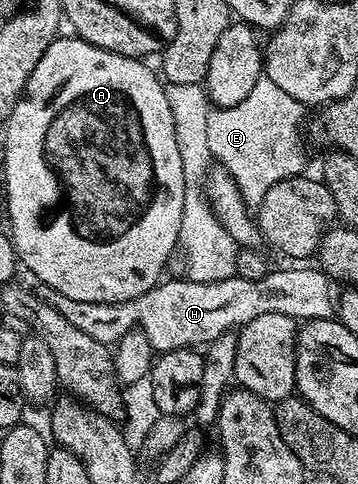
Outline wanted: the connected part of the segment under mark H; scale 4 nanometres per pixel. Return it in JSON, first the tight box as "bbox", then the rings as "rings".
{"bbox":[34,264,338,351],"rings":[[[304,264],[293,265],[293,270],[269,269],[262,280],[227,278],[217,282],[187,282],[185,278],[173,277],[172,282],[161,280],[151,286],[142,296],[125,302],[87,302],[70,300],[45,282],[36,282],[34,294],[39,301],[54,308],[63,317],[106,347],[115,347],[120,338],[138,329],[149,338],[153,351],[186,350],[200,348],[233,328],[245,326],[263,314],[278,312],[293,320],[331,318],[336,313],[338,301],[333,279],[323,270],[307,270]]]}

